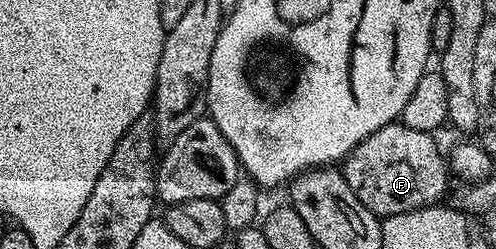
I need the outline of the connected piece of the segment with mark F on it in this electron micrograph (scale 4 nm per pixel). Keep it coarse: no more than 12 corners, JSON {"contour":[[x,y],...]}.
{"contour":[[389,123],[341,173],[379,217],[433,207],[452,183],[431,132]]}

